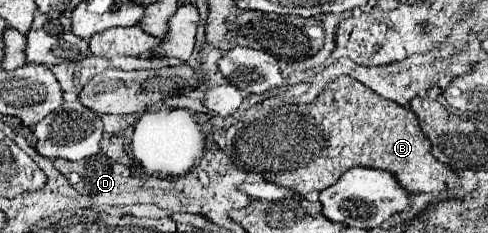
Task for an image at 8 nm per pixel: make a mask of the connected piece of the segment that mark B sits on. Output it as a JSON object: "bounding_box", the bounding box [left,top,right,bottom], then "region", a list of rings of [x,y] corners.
{"bounding_box":[272,75,460,197],"region":[[[342,75],[326,85],[326,89],[308,105],[288,105],[272,113],[272,183],[294,191],[294,195],[306,197],[312,191],[320,191],[336,183],[336,179],[350,167],[372,167],[380,171],[390,171],[398,183],[410,193],[436,193],[444,189],[454,189],[460,185],[456,173],[436,161],[430,155],[430,143],[420,131],[418,117],[408,109],[390,99],[380,97],[372,89],[364,87],[360,81]]]}

